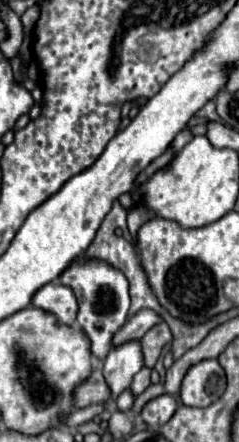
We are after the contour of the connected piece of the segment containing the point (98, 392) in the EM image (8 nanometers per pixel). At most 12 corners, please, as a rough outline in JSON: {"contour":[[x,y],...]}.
{"contour":[[101,368],[73,388],[73,406],[87,408],[109,400]]}

